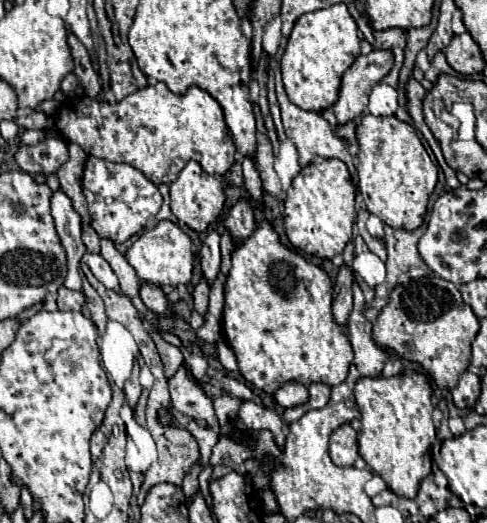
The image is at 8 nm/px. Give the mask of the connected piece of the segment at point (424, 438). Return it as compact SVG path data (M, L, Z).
M423 373L393 377L361 377L353 389L361 411L359 453L373 473L401 497L415 497L423 477L431 473L431 445L435 439L431 385Z

